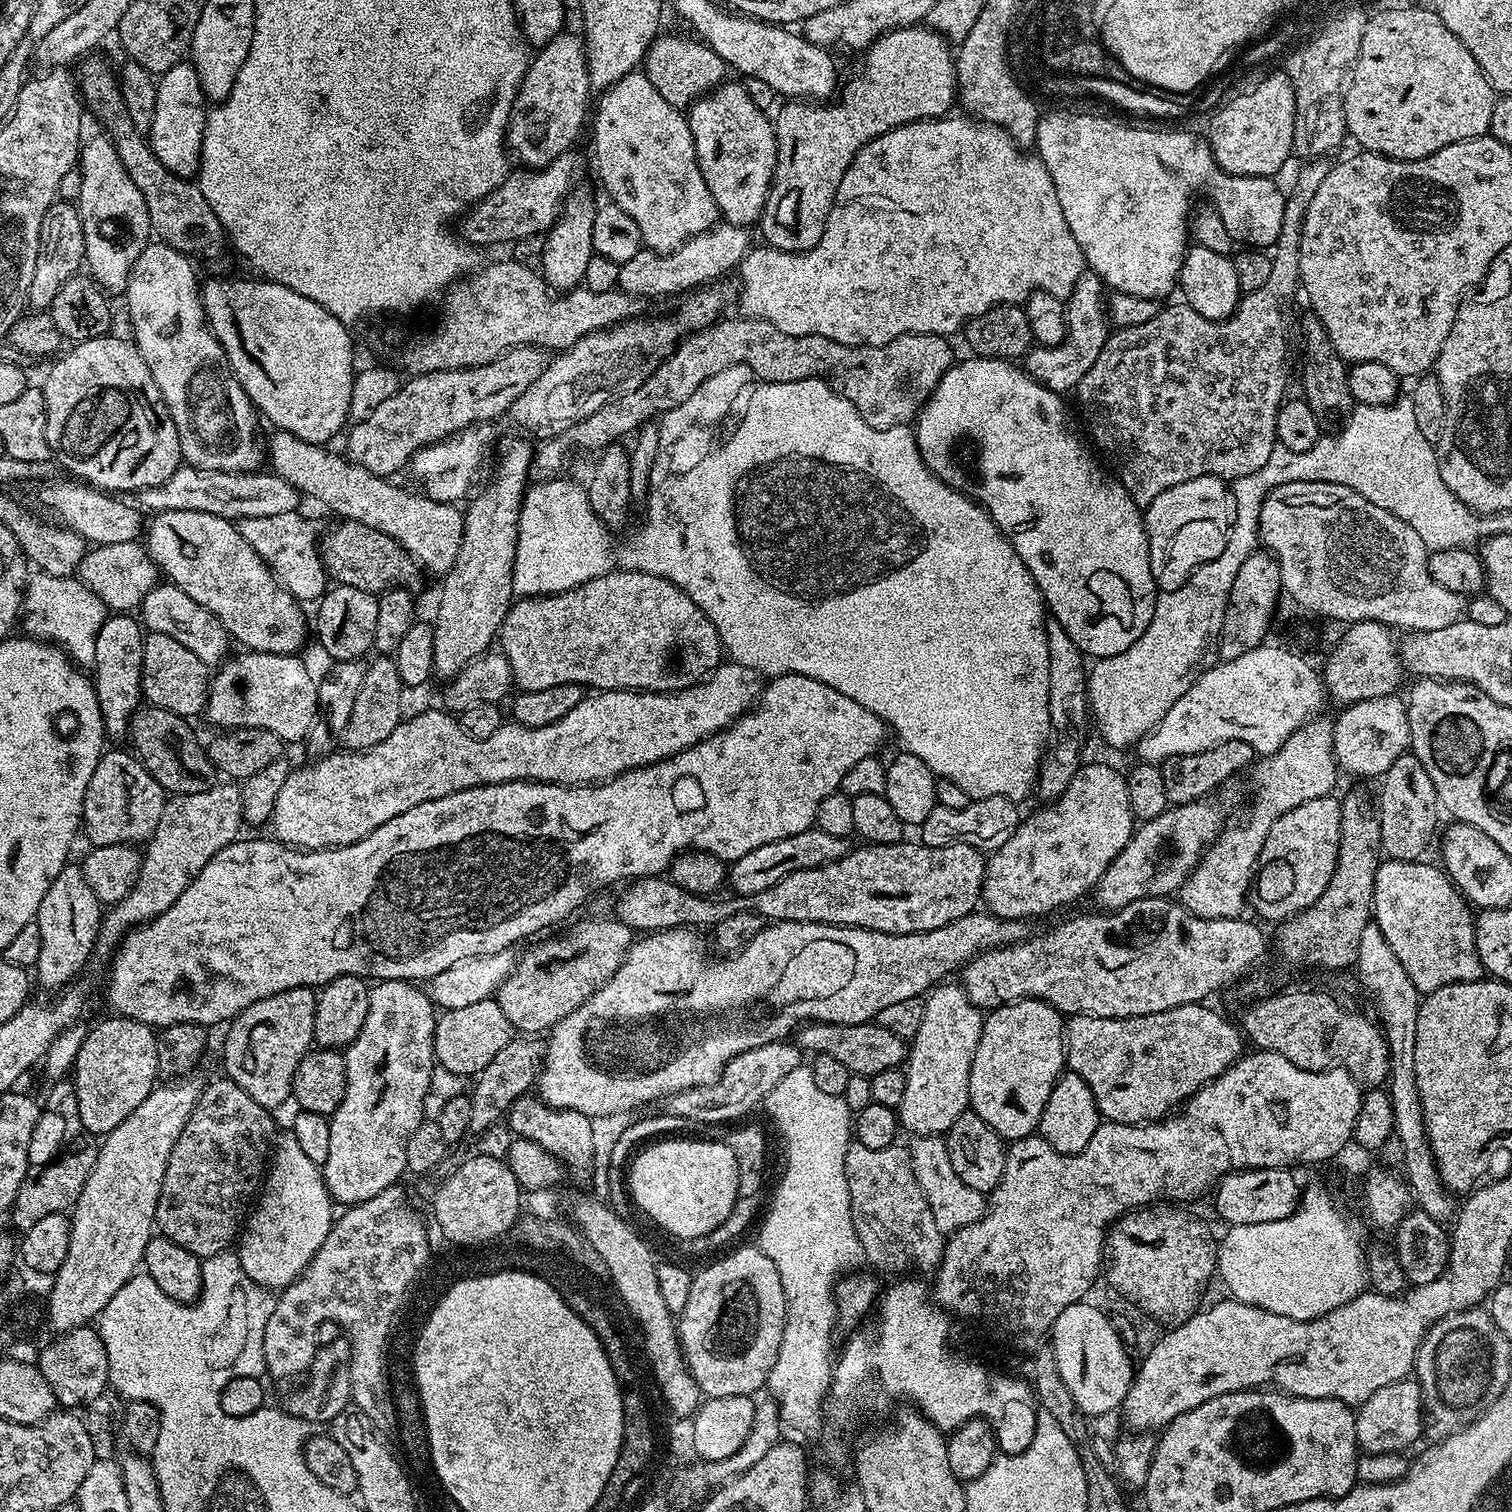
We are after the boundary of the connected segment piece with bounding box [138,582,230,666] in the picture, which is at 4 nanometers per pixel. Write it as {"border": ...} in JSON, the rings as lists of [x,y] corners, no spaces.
{"border":[[[170,582],[157,583],[156,588],[146,594],[138,609],[138,620],[148,632],[170,634],[174,642],[182,642],[182,646],[186,646],[190,654],[198,654],[203,664],[219,666],[229,655],[230,637],[219,618],[206,610],[206,606],[198,606],[198,602],[190,598],[190,594],[178,590],[178,586]]]}

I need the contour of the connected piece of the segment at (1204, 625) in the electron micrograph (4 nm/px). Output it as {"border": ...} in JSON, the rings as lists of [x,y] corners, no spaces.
{"border":[[[1397,398],[1390,404],[1382,406],[1366,406],[1365,404],[1356,404],[1352,412],[1348,415],[1348,419],[1343,421],[1341,430],[1337,436],[1321,435],[1320,441],[1310,450],[1305,452],[1295,452],[1294,450],[1286,450],[1286,446],[1277,443],[1274,450],[1270,450],[1270,458],[1263,464],[1262,470],[1254,470],[1254,474],[1246,474],[1242,478],[1231,481],[1230,487],[1234,494],[1234,501],[1237,503],[1237,516],[1233,523],[1233,528],[1229,531],[1228,541],[1222,554],[1201,565],[1200,568],[1193,570],[1189,580],[1178,590],[1173,592],[1160,592],[1156,597],[1156,605],[1154,606],[1154,614],[1150,618],[1150,626],[1146,626],[1146,630],[1142,630],[1142,638],[1138,638],[1138,642],[1134,642],[1134,646],[1130,646],[1126,650],[1122,650],[1122,654],[1114,654],[1113,656],[1101,656],[1087,669],[1087,691],[1088,691],[1088,707],[1091,715],[1094,717],[1094,724],[1100,727],[1100,736],[1112,748],[1128,748],[1140,743],[1140,740],[1150,730],[1154,730],[1154,726],[1158,726],[1158,722],[1162,722],[1162,718],[1166,718],[1166,714],[1170,710],[1170,706],[1174,706],[1174,702],[1178,702],[1178,698],[1182,698],[1182,694],[1186,694],[1186,690],[1190,690],[1190,686],[1194,681],[1204,673],[1207,668],[1211,668],[1217,663],[1218,653],[1220,650],[1220,631],[1224,625],[1224,611],[1228,608],[1228,595],[1234,586],[1234,577],[1238,575],[1238,570],[1242,570],[1242,566],[1246,562],[1246,558],[1250,558],[1250,554],[1257,551],[1260,544],[1260,511],[1265,498],[1270,492],[1278,486],[1286,486],[1288,482],[1330,482],[1331,484],[1341,484],[1350,490],[1354,490],[1358,494],[1362,494],[1362,498],[1366,498],[1370,502],[1374,502],[1374,506],[1382,506],[1382,510],[1390,510],[1390,514],[1394,514],[1394,518],[1402,518],[1402,522],[1406,522],[1406,526],[1413,528],[1420,541],[1427,546],[1429,553],[1438,550],[1446,550],[1447,548],[1459,548],[1461,546],[1472,546],[1477,542],[1483,541],[1485,538],[1493,535],[1494,528],[1487,524],[1487,519],[1481,518],[1471,508],[1458,499],[1457,496],[1446,486],[1446,482],[1442,482],[1442,474],[1438,470],[1438,452],[1430,443],[1426,442],[1426,438],[1422,438],[1422,430],[1418,430],[1418,422],[1414,418],[1414,406],[1411,399]]]}

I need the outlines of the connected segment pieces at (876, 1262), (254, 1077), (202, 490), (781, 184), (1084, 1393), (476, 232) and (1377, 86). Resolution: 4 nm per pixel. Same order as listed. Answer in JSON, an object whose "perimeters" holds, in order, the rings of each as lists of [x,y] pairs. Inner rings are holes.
{"perimeters":[[[[857,1142],[849,1144],[846,1150],[846,1182],[850,1186],[852,1221],[858,1234],[858,1242],[864,1251],[863,1259],[869,1260],[877,1273],[924,1274],[920,1272],[931,1273],[940,1267],[946,1240],[938,1230],[934,1214],[918,1186],[918,1178],[914,1178],[912,1159],[907,1147],[893,1146],[882,1150],[870,1150]]],[[[310,988],[282,990],[282,994],[246,1006],[227,1025],[223,1075],[246,1090],[258,1106],[276,1110],[279,1104],[289,1103],[294,1074],[314,1044],[316,997]]],[[[181,466],[158,486],[147,489],[149,513],[170,510],[194,510],[214,514],[233,522],[246,518],[274,518],[274,514],[290,514],[301,506],[301,493],[271,470],[254,472],[223,472]],[[265,471],[265,472],[264,472]]],[[[927,26],[893,28],[868,45],[863,53],[864,65],[861,66],[860,73],[850,77],[845,84],[843,81],[838,92],[840,101],[837,104],[788,102],[784,109],[781,107],[775,113],[776,169],[764,213],[758,221],[758,229],[760,228],[764,235],[763,243],[767,247],[783,252],[805,252],[816,248],[826,230],[830,210],[836,202],[836,191],[842,182],[842,174],[846,174],[852,159],[875,136],[886,134],[903,124],[943,118],[953,111],[952,100],[954,104],[958,96],[956,57],[953,49],[948,47],[949,41]]],[[[1089,1302],[1071,1304],[1052,1324],[1050,1345],[1062,1381],[1085,1417],[1104,1416],[1121,1407],[1132,1385],[1134,1360],[1128,1357],[1116,1328]]],[[[569,150],[545,168],[524,170],[521,171],[521,176],[508,175],[495,192],[491,192],[463,213],[459,221],[463,243],[473,246],[508,244],[511,240],[524,240],[527,236],[543,237],[556,224],[560,211],[573,195],[572,187],[583,168],[584,164],[576,150]]],[[[1425,6],[1425,8],[1388,8],[1385,12],[1378,13],[1376,17],[1373,15],[1369,19],[1362,34],[1360,57],[1351,69],[1350,79],[1347,81],[1346,91],[1342,96],[1342,107],[1347,135],[1351,139],[1353,136],[1360,143],[1359,147],[1361,149],[1377,152],[1379,156],[1389,156],[1395,160],[1417,160],[1442,150],[1442,146],[1450,146],[1454,142],[1472,140],[1476,136],[1485,135],[1492,127],[1492,115],[1497,99],[1496,89],[1493,88],[1488,76],[1478,66],[1474,54],[1470,54],[1468,47],[1444,25],[1442,18],[1436,11]]]]}

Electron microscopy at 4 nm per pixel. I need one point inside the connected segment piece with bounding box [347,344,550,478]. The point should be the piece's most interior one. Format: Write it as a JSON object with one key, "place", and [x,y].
{"place":[433,405]}

